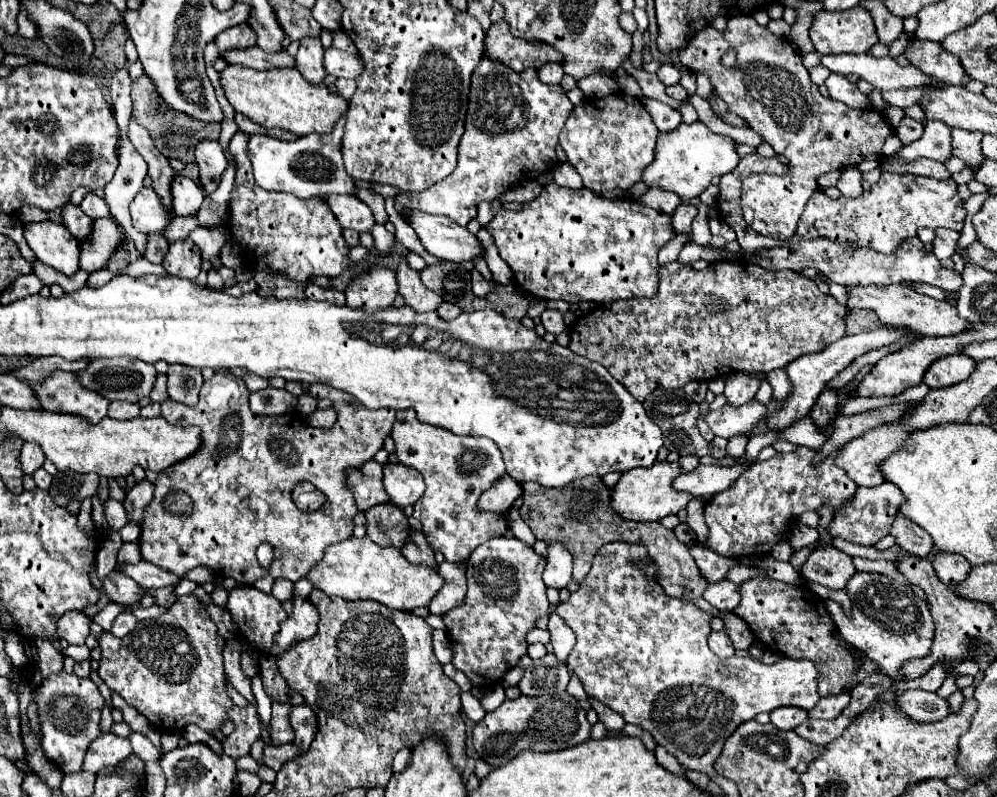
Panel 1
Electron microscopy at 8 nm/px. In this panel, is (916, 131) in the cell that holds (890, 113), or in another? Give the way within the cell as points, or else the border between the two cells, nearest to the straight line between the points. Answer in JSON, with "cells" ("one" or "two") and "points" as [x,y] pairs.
{"cells":"two","points":[[894,129],[896,129],[899,126],[899,123],[901,123],[903,117],[907,115]]}

